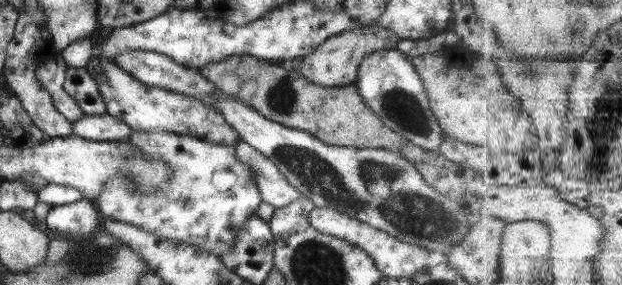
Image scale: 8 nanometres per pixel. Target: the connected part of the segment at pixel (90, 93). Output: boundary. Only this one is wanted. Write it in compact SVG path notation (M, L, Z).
M67 67L62 88L70 97L74 98L82 113L102 115L106 111L96 82L84 68Z

